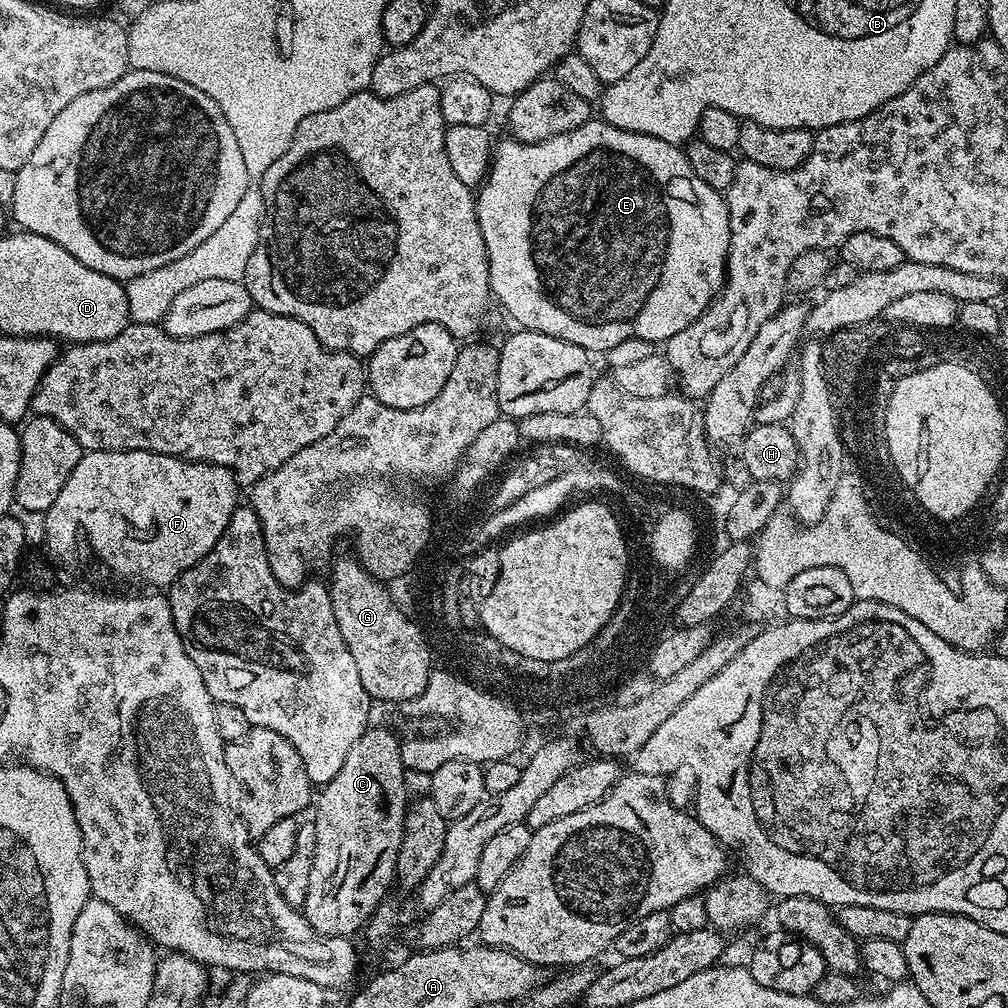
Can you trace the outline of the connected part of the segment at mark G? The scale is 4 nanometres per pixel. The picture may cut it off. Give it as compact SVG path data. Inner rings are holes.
M348 556L342 557L340 561L337 559L331 565L330 591L334 618L338 622L338 630L342 630L342 638L354 657L354 663L358 666L358 678L362 678L362 686L366 686L373 701L411 702L422 694L427 676L430 650L424 628L388 597L388 592L384 589L387 587L375 580L360 565L359 560Z

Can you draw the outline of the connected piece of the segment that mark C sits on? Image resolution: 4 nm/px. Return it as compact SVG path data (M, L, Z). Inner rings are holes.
M369 726L362 738L350 746L342 770L319 789L314 804L318 850L314 854L314 870L310 873L310 887L306 890L302 909L307 927L312 927L315 935L355 937L355 932L359 928L361 931L377 908L385 903L387 896L384 895L396 879L399 843L402 842L405 811L410 803L410 794L404 787L405 771L401 741L396 740L388 728Z

